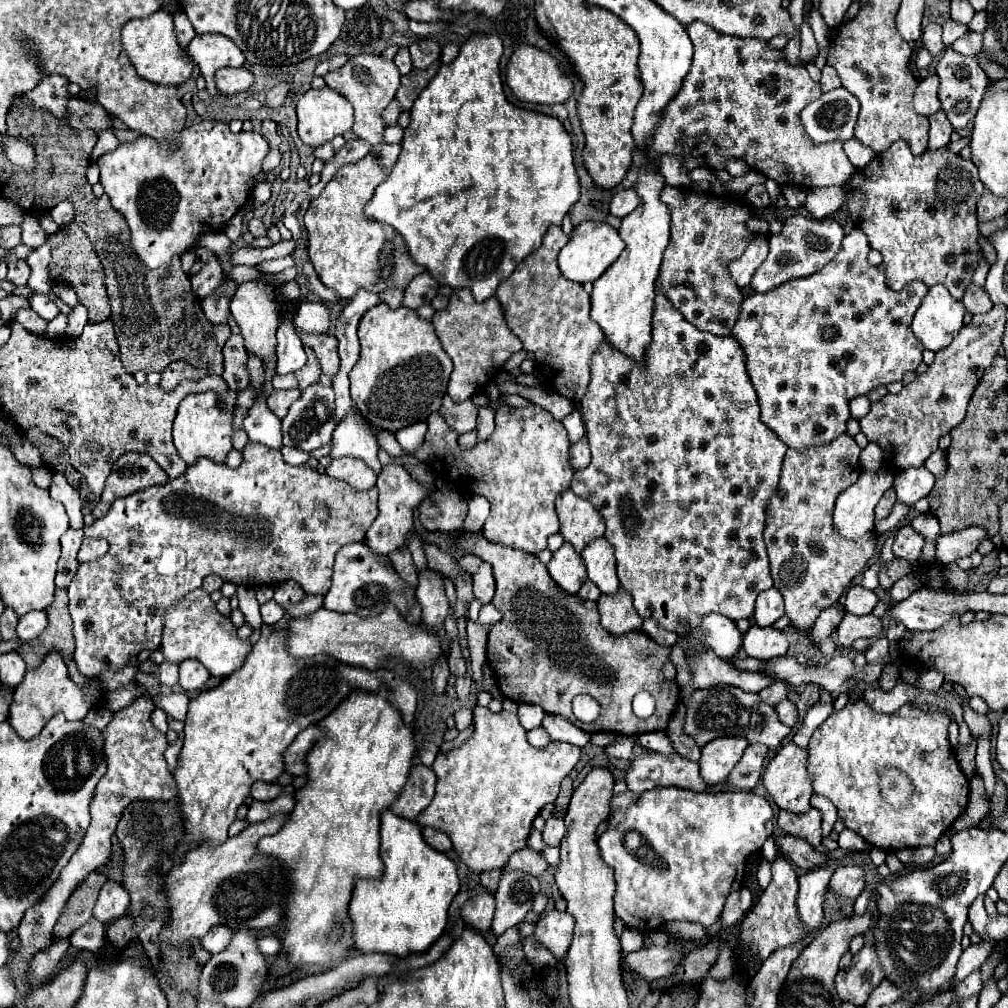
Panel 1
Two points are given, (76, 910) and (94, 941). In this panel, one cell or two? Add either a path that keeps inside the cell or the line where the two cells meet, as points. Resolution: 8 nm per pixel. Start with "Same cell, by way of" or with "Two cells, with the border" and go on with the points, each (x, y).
Two cells, with the border (68, 938), (77, 929), (79, 929), (79, 927), (85, 925), (85, 923), (87, 923), (87, 921), (89, 921), (89, 919), (93, 916)

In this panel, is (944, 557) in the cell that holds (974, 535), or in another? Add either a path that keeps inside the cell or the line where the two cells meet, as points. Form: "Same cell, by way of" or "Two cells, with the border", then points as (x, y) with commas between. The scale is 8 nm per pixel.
Same cell, by way of (955, 544)

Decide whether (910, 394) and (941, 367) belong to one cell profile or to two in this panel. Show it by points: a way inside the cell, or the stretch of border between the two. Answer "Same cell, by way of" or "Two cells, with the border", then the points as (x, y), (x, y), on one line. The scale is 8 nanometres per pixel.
Same cell, by way of (915, 393)

